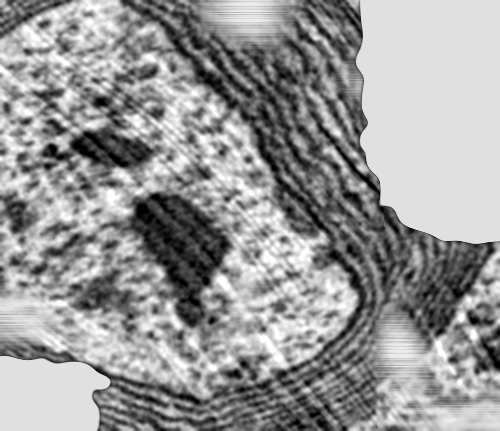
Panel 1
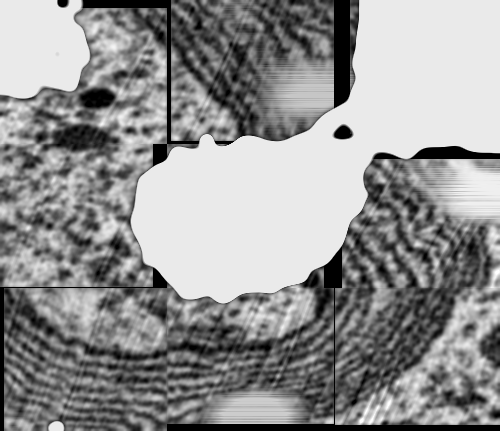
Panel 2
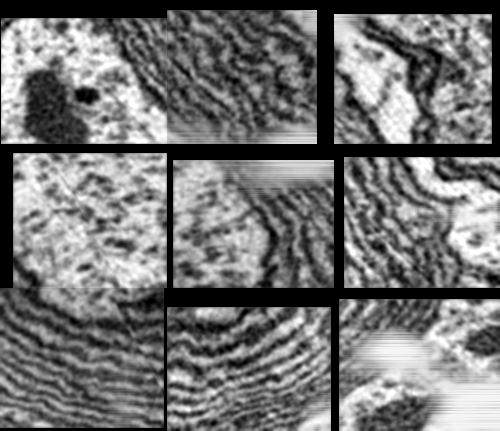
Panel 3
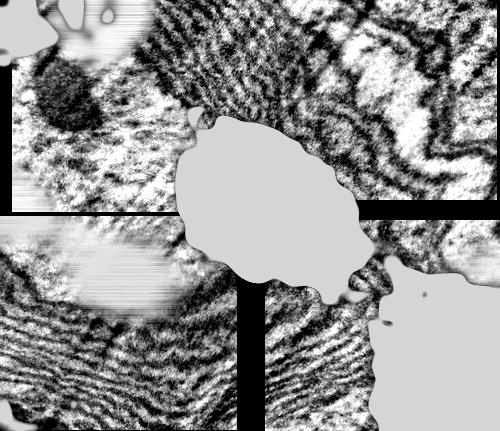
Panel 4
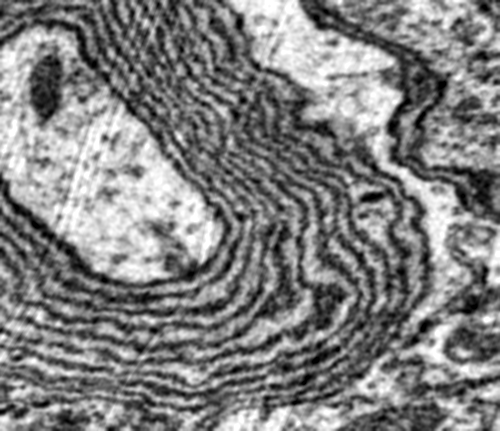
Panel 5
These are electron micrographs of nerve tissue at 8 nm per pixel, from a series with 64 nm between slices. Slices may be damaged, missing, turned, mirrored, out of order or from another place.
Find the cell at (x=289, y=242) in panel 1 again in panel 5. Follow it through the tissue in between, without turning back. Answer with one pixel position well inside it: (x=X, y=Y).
(x=94, y=175)

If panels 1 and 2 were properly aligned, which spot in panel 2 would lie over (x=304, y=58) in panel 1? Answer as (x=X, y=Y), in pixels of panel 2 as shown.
(x=307, y=46)

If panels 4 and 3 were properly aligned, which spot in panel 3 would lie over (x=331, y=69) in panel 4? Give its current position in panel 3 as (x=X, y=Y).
(x=303, y=71)

